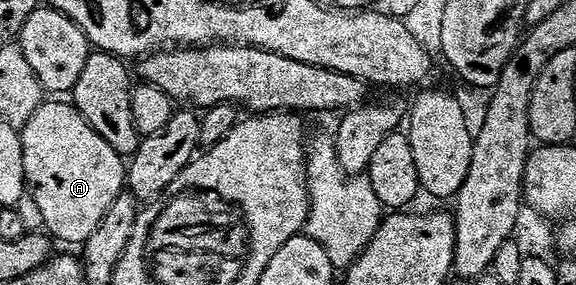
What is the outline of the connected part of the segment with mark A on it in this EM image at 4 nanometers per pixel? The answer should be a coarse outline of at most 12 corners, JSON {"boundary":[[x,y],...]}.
{"boundary":[[68,101],[20,140],[47,234],[87,243],[125,194],[125,156]]}

